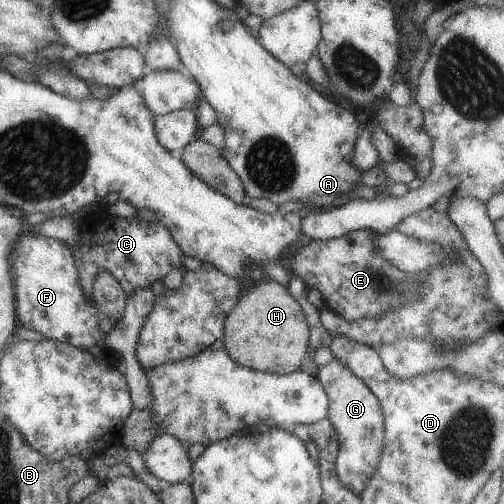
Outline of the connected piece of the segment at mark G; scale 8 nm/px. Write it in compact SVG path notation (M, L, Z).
M337 358L324 366L319 366L318 375L315 377L322 383L328 395L327 417L334 427L335 436L338 437L339 449L335 460L338 480L344 488L360 495L369 478L375 473L385 448L383 443L385 426L381 404L366 383L342 366Z

